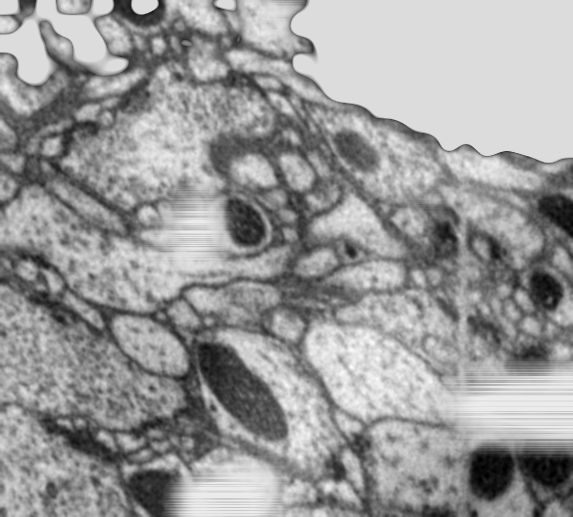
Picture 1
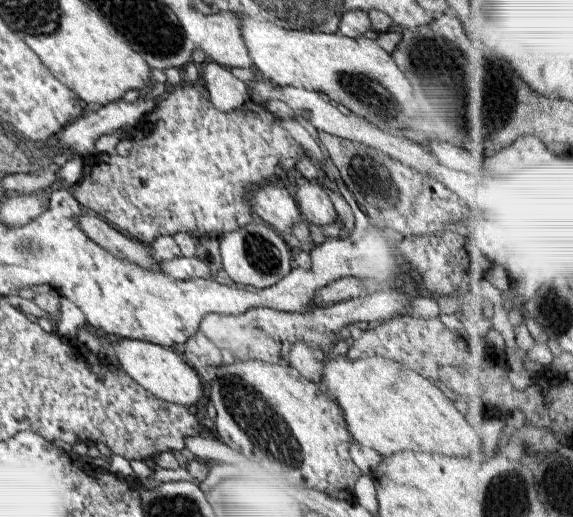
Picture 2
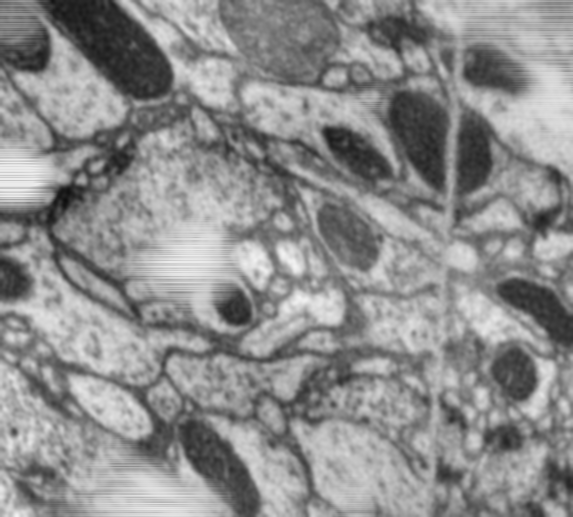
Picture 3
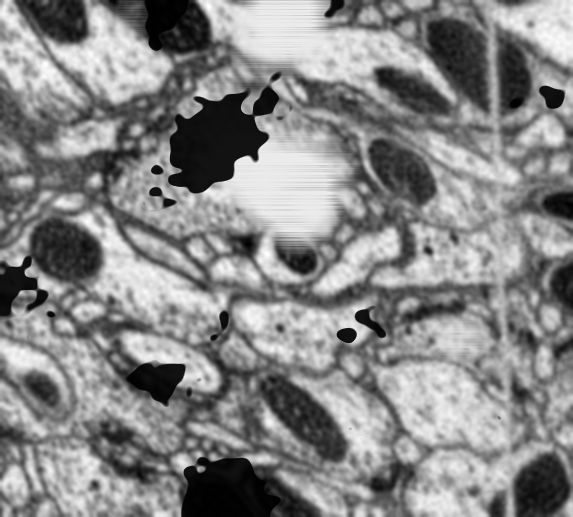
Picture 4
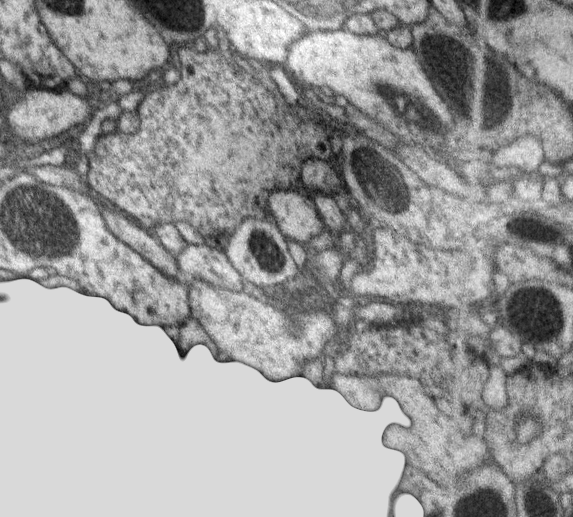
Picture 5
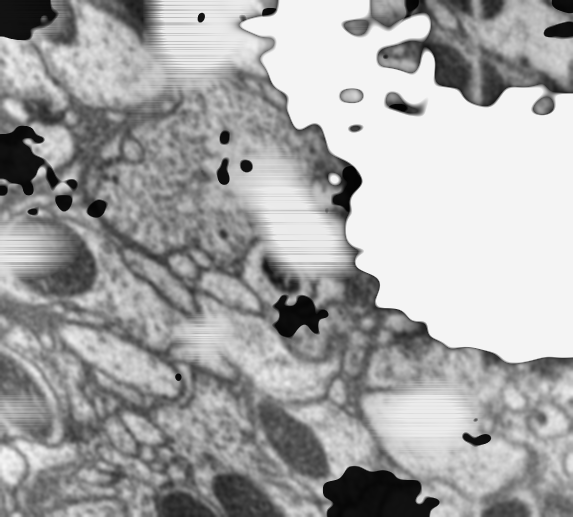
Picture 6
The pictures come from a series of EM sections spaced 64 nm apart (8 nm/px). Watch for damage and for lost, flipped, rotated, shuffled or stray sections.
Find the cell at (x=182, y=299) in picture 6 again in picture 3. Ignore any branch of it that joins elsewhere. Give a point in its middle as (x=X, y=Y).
(x=86, y=280)

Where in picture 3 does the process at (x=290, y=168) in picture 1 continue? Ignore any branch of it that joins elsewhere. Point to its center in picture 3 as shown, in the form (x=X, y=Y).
(x=289, y=258)

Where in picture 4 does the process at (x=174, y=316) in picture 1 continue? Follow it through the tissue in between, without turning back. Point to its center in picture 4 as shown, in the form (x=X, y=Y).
(x=236, y=354)

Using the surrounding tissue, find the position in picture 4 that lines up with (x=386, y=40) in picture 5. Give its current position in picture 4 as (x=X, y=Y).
(x=395, y=33)

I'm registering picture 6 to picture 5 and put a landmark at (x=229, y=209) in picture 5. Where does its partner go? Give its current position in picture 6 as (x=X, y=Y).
(x=235, y=228)

